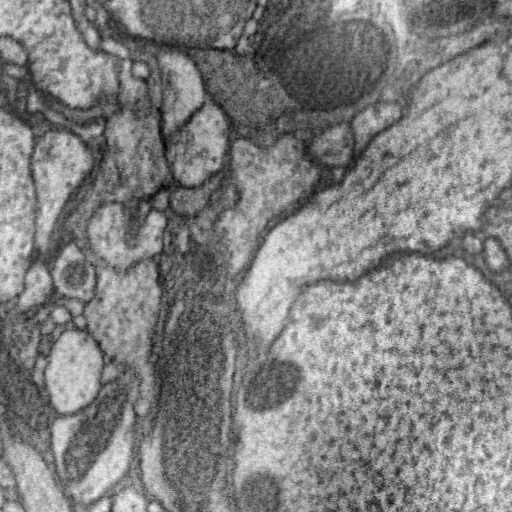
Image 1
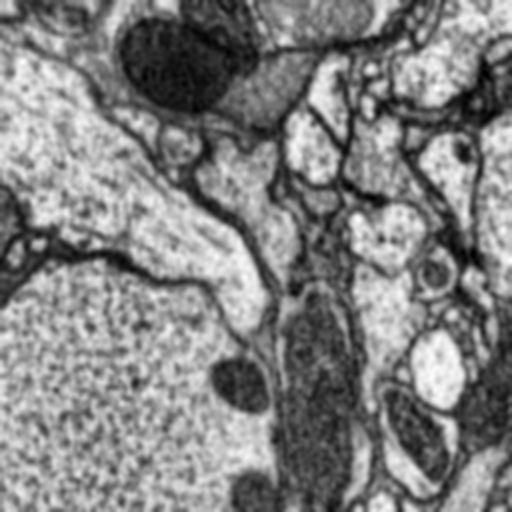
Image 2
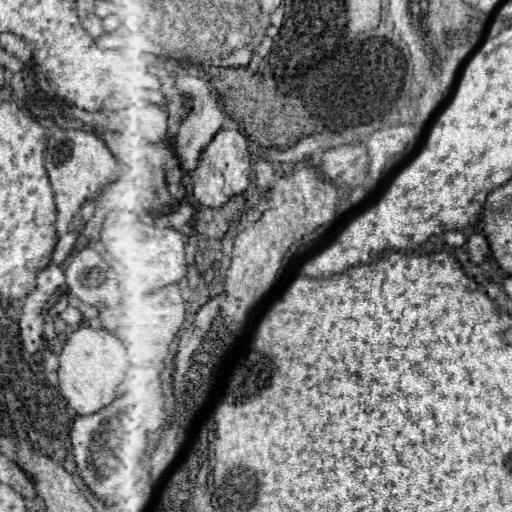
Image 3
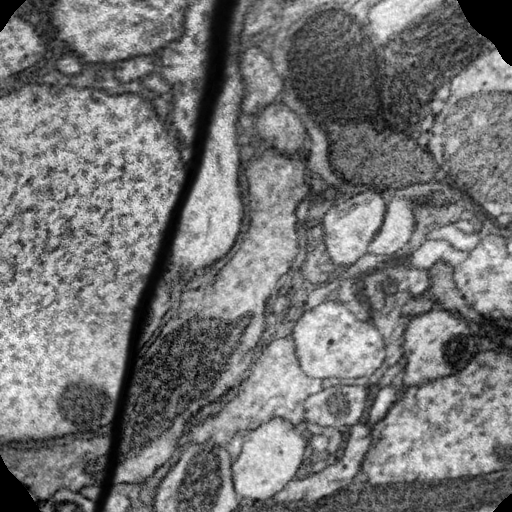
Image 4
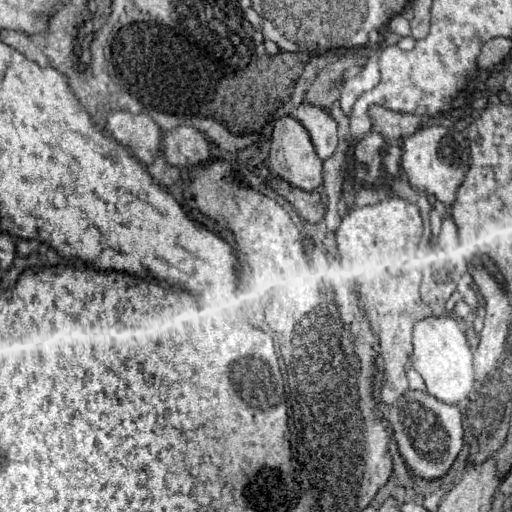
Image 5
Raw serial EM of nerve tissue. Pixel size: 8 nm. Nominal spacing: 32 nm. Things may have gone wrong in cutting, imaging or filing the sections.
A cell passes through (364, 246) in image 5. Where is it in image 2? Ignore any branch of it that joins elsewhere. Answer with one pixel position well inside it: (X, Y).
(391, 241)

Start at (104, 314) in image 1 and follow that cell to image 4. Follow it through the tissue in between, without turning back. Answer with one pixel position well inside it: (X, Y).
(277, 387)

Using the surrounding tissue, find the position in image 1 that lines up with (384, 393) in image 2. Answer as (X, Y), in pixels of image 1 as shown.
(127, 393)

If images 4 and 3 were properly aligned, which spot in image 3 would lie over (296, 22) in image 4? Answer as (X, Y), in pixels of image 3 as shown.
(410, 83)

